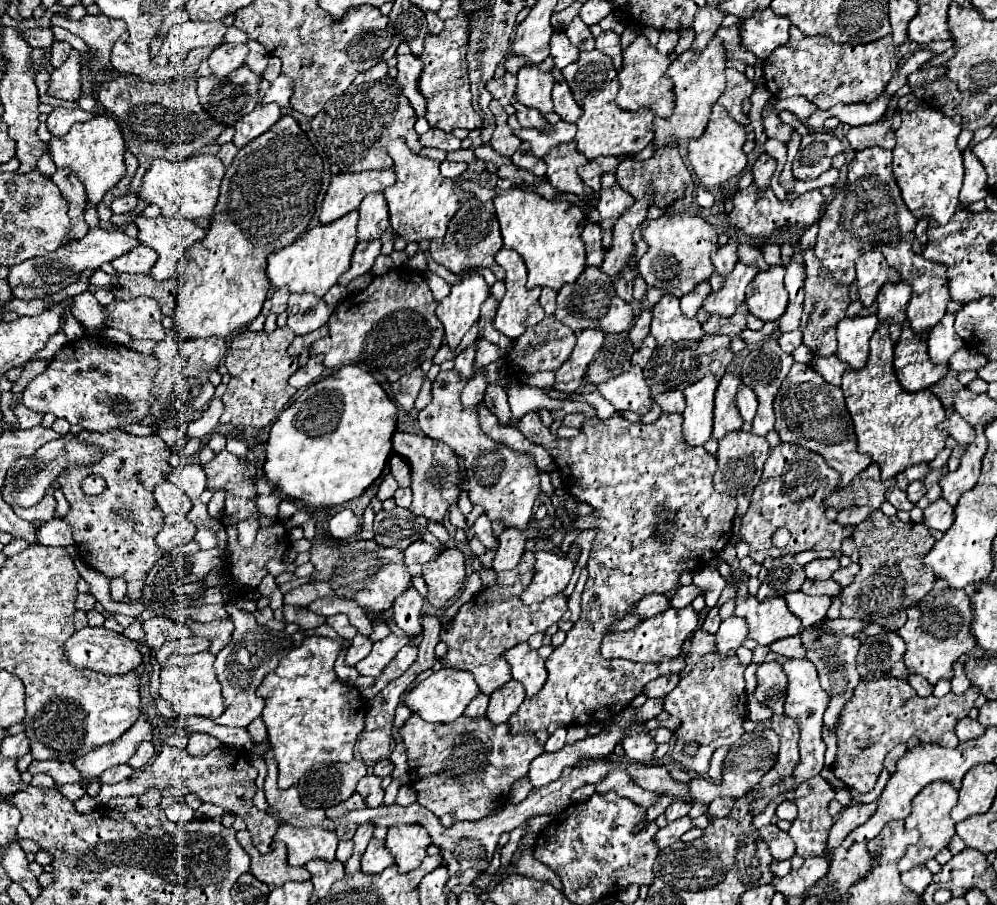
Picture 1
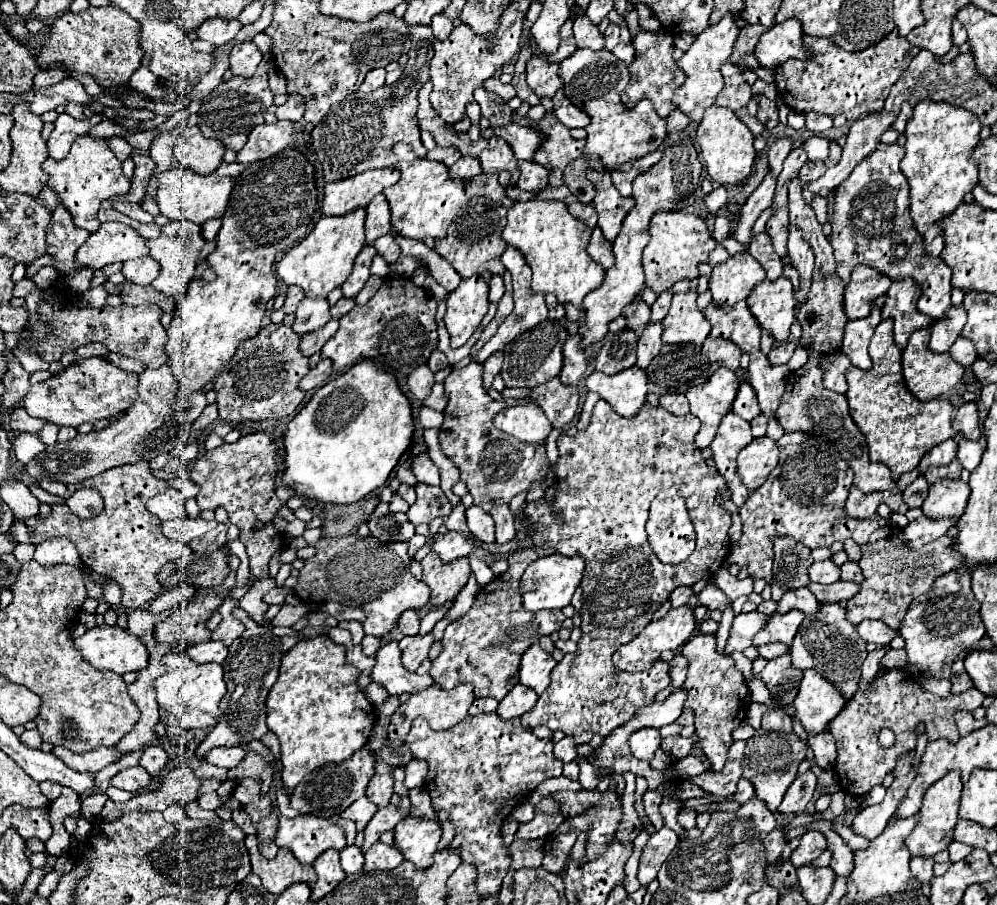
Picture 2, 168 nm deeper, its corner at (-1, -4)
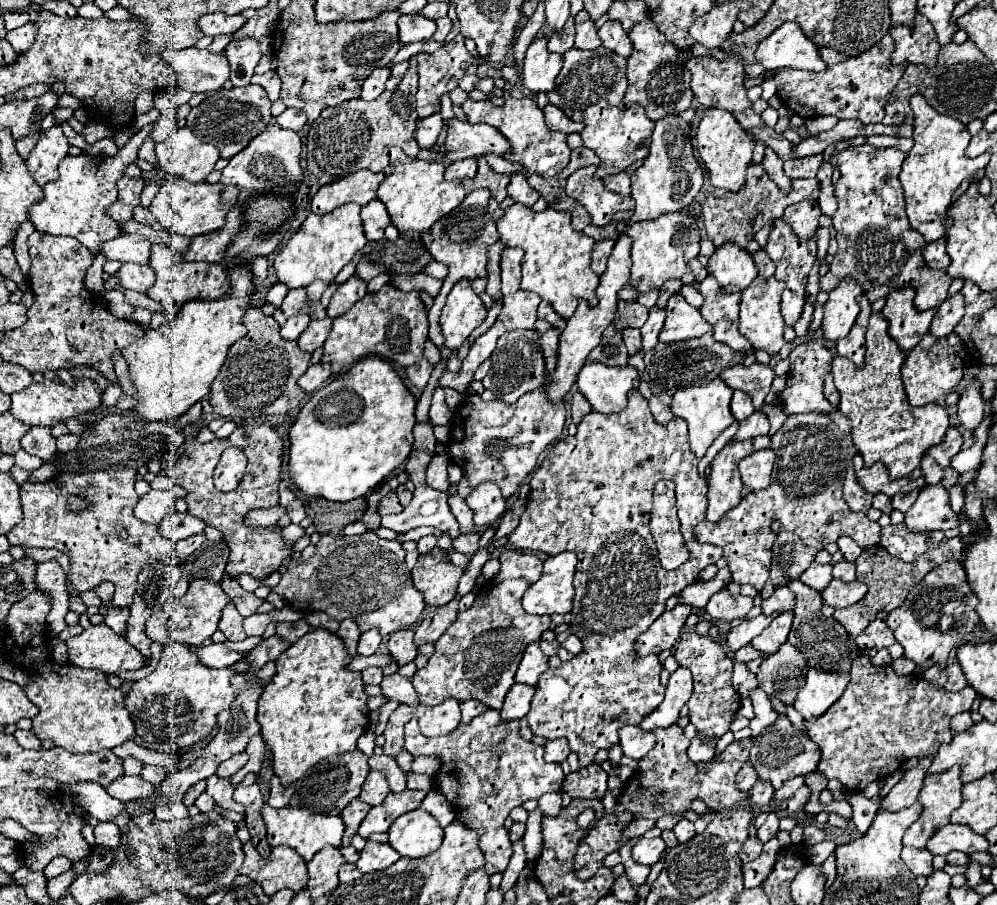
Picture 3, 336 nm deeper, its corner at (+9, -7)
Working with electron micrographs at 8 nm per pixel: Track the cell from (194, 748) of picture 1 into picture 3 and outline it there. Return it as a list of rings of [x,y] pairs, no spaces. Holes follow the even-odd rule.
[[[237,753],[237,755],[233,755],[233,757],[229,757],[227,761],[223,761],[221,765],[219,765],[219,769],[217,769],[217,775],[219,777],[223,777],[223,779],[229,779],[231,775],[235,775],[245,763],[249,761],[249,755],[247,753]]]

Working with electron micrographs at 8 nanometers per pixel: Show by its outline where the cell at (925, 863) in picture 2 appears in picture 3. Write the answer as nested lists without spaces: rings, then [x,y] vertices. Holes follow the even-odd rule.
[[[905,847],[901,853],[905,865],[911,869],[911,873],[915,875],[931,875],[933,873],[933,855],[927,849],[913,849],[913,847]]]

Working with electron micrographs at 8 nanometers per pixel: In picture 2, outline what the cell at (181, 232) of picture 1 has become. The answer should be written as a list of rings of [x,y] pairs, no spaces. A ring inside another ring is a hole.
[[[167,222],[161,226],[161,234],[155,240],[147,240],[147,246],[151,250],[149,254],[161,264],[161,272],[151,286],[167,296],[181,296],[187,290],[187,282],[191,278],[215,278],[215,274],[205,266],[205,258],[215,250],[215,242],[207,242],[201,234],[201,226],[193,222]]]

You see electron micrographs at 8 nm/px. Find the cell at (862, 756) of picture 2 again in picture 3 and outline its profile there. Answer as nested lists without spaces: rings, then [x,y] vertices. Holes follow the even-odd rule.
[[[867,653],[859,655],[851,663],[851,683],[845,693],[835,701],[833,707],[817,721],[805,723],[805,733],[821,747],[821,763],[817,771],[825,779],[839,779],[849,791],[863,791],[869,783],[885,779],[889,773],[897,771],[907,759],[923,759],[935,755],[939,745],[949,743],[951,735],[951,717],[963,711],[969,711],[977,693],[971,687],[965,687],[959,693],[951,693],[945,687],[935,687],[919,675],[897,675],[893,667],[875,667]]]

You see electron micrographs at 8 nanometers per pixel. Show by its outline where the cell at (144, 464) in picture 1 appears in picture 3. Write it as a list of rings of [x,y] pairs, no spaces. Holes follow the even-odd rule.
[[[119,469],[119,471],[97,471],[97,473],[59,473],[51,481],[45,483],[33,483],[25,481],[20,487],[20,502],[23,507],[23,521],[15,525],[5,537],[9,539],[11,545],[27,545],[27,547],[51,547],[63,551],[71,565],[69,565],[69,583],[67,583],[67,593],[69,595],[81,595],[83,591],[95,589],[101,581],[111,581],[115,585],[113,593],[113,607],[129,607],[133,603],[135,595],[135,585],[137,585],[137,575],[143,569],[147,561],[167,561],[167,563],[177,563],[175,561],[175,545],[161,537],[157,525],[141,523],[133,515],[133,507],[139,501],[139,495],[135,493],[135,473],[133,469]],[[71,495],[77,495],[81,499],[87,499],[89,507],[81,513],[75,513],[69,509],[67,499]]]

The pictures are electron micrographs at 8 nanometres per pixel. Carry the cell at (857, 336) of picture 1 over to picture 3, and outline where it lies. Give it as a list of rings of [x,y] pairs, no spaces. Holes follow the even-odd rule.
[[[863,295],[863,297],[859,297],[859,305],[861,305],[861,313],[859,313],[853,329],[849,331],[849,335],[843,337],[841,341],[837,341],[837,353],[843,357],[849,357],[857,367],[863,367],[863,363],[865,363],[865,331],[867,331],[867,321],[871,317],[871,303]]]

